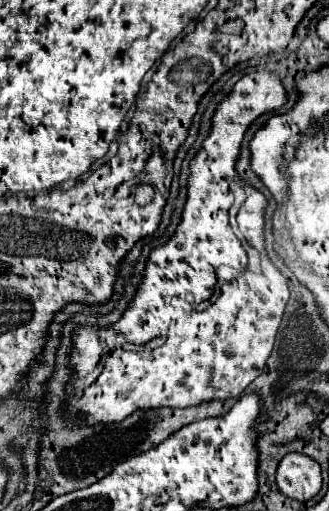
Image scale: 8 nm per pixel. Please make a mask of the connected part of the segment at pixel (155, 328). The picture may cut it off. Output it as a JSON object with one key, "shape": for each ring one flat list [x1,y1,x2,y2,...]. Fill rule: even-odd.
{"shape":[[254,72,254,74,248,74,248,76,244,76,244,78,234,86,232,94,230,94,224,102,220,102,220,106,218,106,218,110,216,110,216,114,214,114,214,118,212,118,212,122,214,122,214,124,212,124,212,132,210,132,210,136,208,136,206,142,204,142,204,150,198,152,196,158,194,158,192,164,190,164,192,174,190,174,190,178,188,178,188,200,186,200,186,206,184,206,182,222,178,224,176,234,172,236,172,240,170,240,168,244,164,244,164,246,160,246,160,248,156,248,156,250,150,252,150,260,148,260,148,264,146,264,144,282,142,282,140,290,136,292,136,298,132,300,130,308,128,308,126,314,120,318,120,322,116,322,112,328,104,328,104,330,98,330,98,328,78,328,78,332,74,334,74,346,72,346,72,358,70,358,70,362,72,362,74,368,76,368,76,376,74,376,72,384,68,386,70,412,72,412,72,414,82,412,86,424,96,424,96,422,120,422,120,420,124,420,126,416,130,416,134,410,140,410,140,408,144,408,144,410,146,410,146,408,158,408,158,406,188,408,188,406,196,406,196,404,202,404,202,402,208,402,208,400,234,398,234,396,240,396,240,394,244,392,244,388,246,388,256,376,260,376,260,372,262,372,262,368,264,368,264,364,266,364,266,358,268,358,270,352,272,352,274,338,276,338,278,326,280,326,280,322,282,322,286,302,288,302,288,298,290,298,290,288,288,288,288,280,284,278,284,274,272,264,272,260,270,260,268,256,264,256,264,262,260,264,260,274,254,274,254,272,252,272,252,318,238,318,238,320,212,318,212,316,208,314,208,308,206,308,206,306,210,306,210,304,202,304,202,302,206,302,206,300,210,300,210,298,214,296,216,266,220,266,220,264,228,264,228,266,234,266,234,268,246,268,246,266,248,266,248,254,246,254,246,250,242,248,242,244,240,244,240,240,236,238,236,234,232,232,232,228,230,228,230,218,228,218,228,210,230,210,232,204,234,204,234,196,232,196,232,190,230,190,230,186,232,186,234,182,242,184,242,188,248,192,248,200,246,200,246,204,242,206,240,212,244,212,244,216,246,216,246,212,250,210,252,236,264,236,264,214,266,214,266,208,268,208,268,198,266,198,260,190,256,190,254,186,246,184,246,182,240,178,240,174,236,172,236,162,238,162,238,158,240,158,240,148,242,148,242,140,244,140,246,130,248,130,262,114,272,112,272,110,278,110,278,108,282,108,286,102,288,102,286,88,284,88,282,82,280,82,274,74,270,74,270,72],[82,374,96,374,96,378,92,380,92,384,88,384,88,386,84,388,84,384,82,384,82,378,84,378,84,376,82,376]]}

